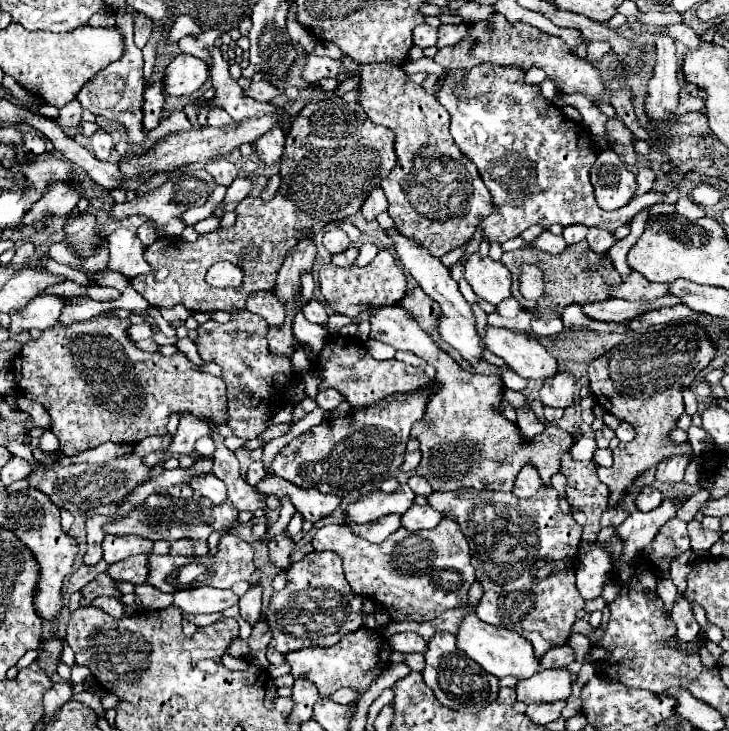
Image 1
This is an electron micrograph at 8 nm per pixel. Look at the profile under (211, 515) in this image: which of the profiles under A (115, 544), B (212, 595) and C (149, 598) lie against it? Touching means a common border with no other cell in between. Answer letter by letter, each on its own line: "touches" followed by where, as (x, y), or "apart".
A: touches (130, 534)
B: apart
C: apart

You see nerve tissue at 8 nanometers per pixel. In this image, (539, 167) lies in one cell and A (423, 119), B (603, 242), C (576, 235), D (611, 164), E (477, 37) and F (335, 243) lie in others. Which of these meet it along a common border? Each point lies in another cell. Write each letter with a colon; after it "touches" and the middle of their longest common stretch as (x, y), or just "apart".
A: touches (468, 158)
B: touches (601, 229)
C: touches (578, 224)
D: touches (594, 193)
E: touches (487, 62)
F: apart

